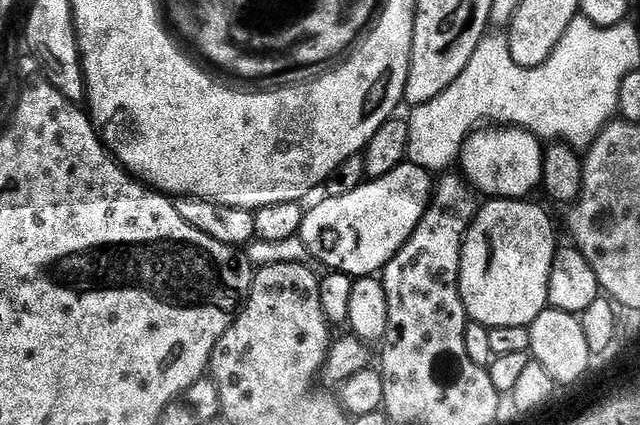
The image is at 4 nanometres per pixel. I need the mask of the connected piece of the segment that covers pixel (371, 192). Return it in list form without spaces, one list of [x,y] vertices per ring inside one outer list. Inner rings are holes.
[[[405,162],[394,170],[390,170],[390,174],[386,174],[377,180],[368,180],[362,186],[358,186],[358,190],[350,190],[350,194],[342,194],[342,198],[334,198],[328,196],[324,198],[321,204],[316,204],[311,209],[310,207],[304,213],[304,221],[300,227],[300,234],[298,237],[299,243],[304,243],[304,248],[316,260],[321,260],[325,265],[325,269],[333,272],[345,272],[347,276],[359,278],[361,276],[376,276],[385,266],[396,257],[396,251],[402,247],[414,234],[414,230],[418,226],[418,222],[422,222],[422,214],[426,214],[429,204],[432,202],[432,194],[434,191],[434,176],[433,173],[427,172],[426,169],[420,168],[417,164]]]

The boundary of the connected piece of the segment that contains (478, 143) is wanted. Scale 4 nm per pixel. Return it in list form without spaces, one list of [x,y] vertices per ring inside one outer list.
[[[484,126],[472,133],[464,141],[464,148],[460,152],[458,161],[462,169],[462,175],[469,185],[477,193],[488,198],[503,198],[506,200],[518,200],[531,197],[531,192],[541,187],[542,162],[544,161],[544,148],[539,136],[527,132],[525,128],[513,128],[511,126]]]

